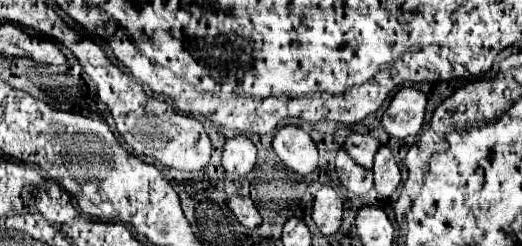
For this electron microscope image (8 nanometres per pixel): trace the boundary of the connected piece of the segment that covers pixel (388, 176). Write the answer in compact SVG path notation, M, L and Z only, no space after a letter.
M380 147L374 157L374 187L380 195L390 197L400 185L400 169L388 147Z

